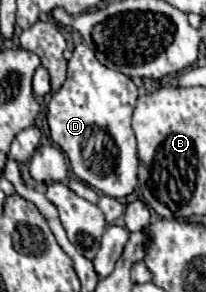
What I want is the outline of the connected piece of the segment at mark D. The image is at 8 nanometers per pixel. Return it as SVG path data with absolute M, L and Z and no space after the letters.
M78 44L68 60L66 84L48 104L50 138L66 152L72 172L112 198L124 198L136 188L136 138L130 126L132 110L138 100L138 88L122 72L110 70L98 62L92 48Z

